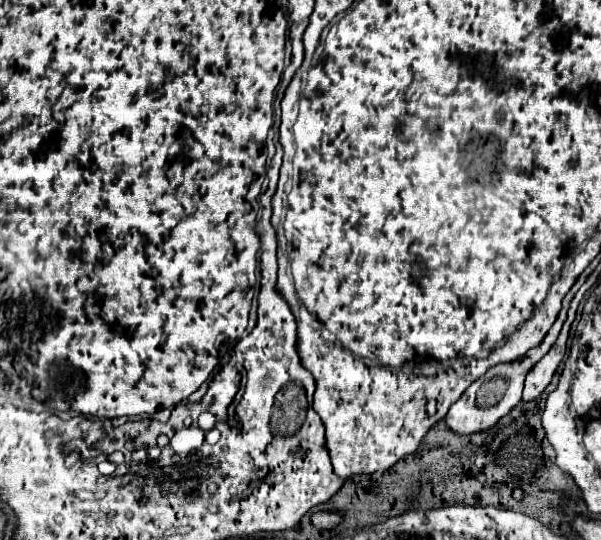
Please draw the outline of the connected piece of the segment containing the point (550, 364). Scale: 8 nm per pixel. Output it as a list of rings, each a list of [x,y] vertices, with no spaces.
[[[566,319],[564,327],[556,339],[556,343],[552,345],[552,349],[534,365],[534,369],[530,369],[530,373],[526,375],[526,383],[524,383],[524,401],[532,401],[536,399],[550,383],[552,375],[556,373],[560,361],[564,359],[564,353],[567,350],[567,342],[570,337],[570,325],[572,321]]]

